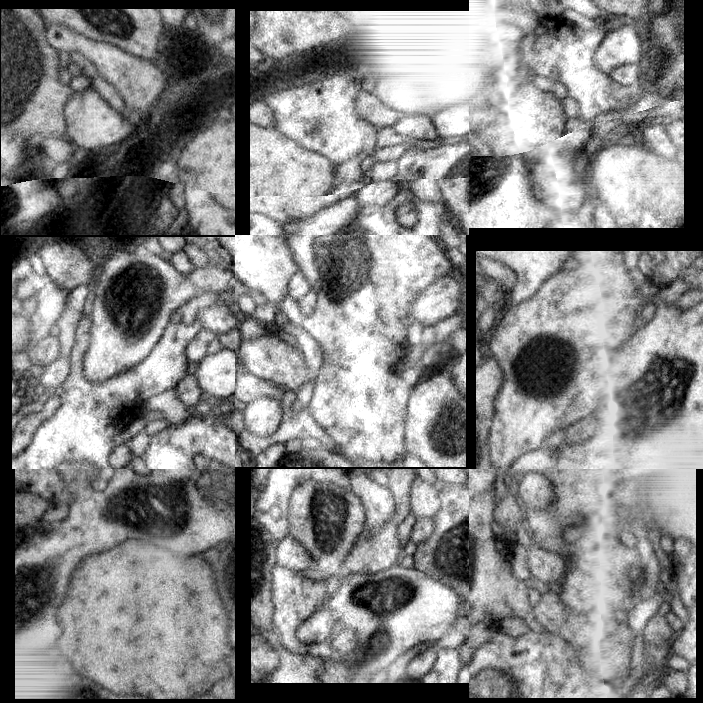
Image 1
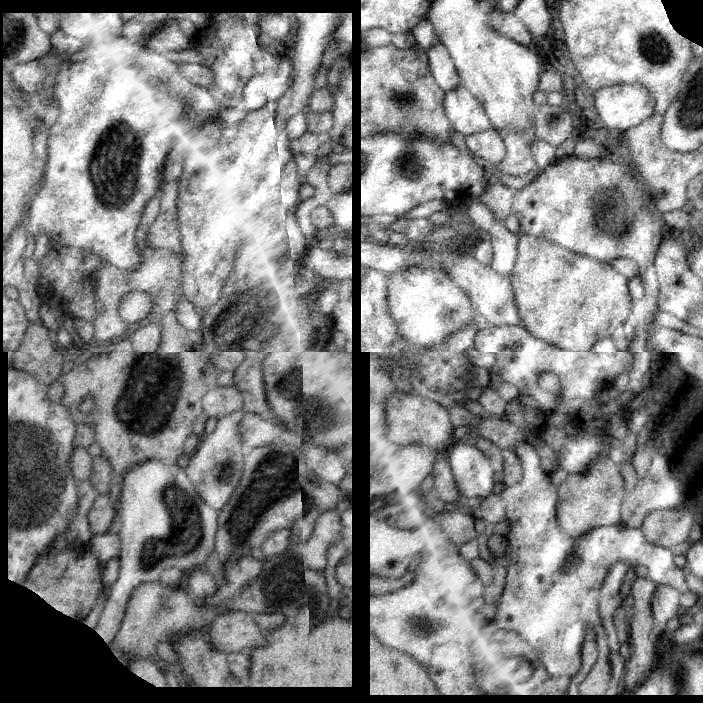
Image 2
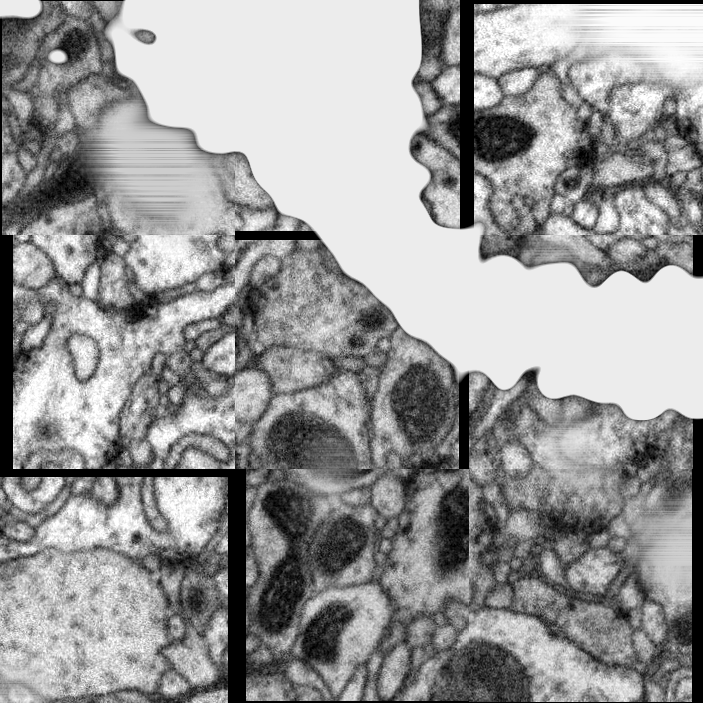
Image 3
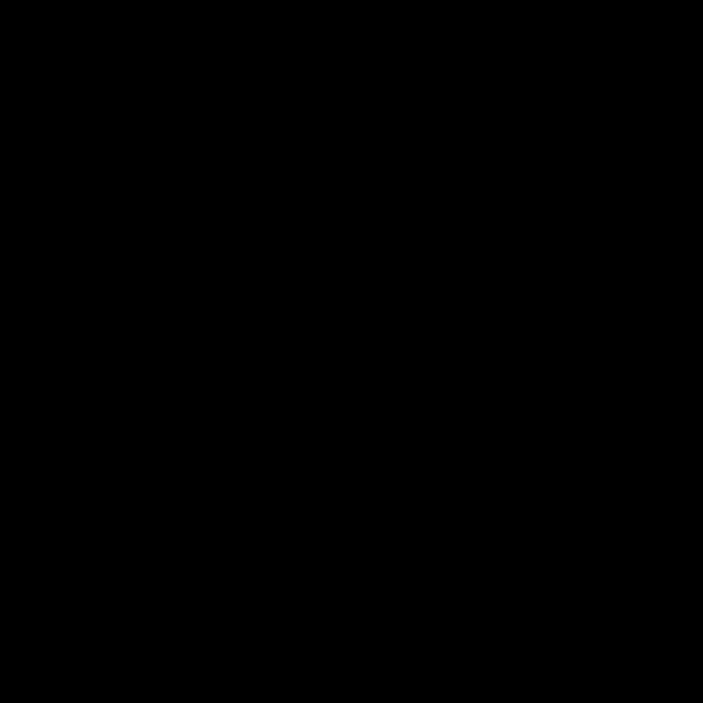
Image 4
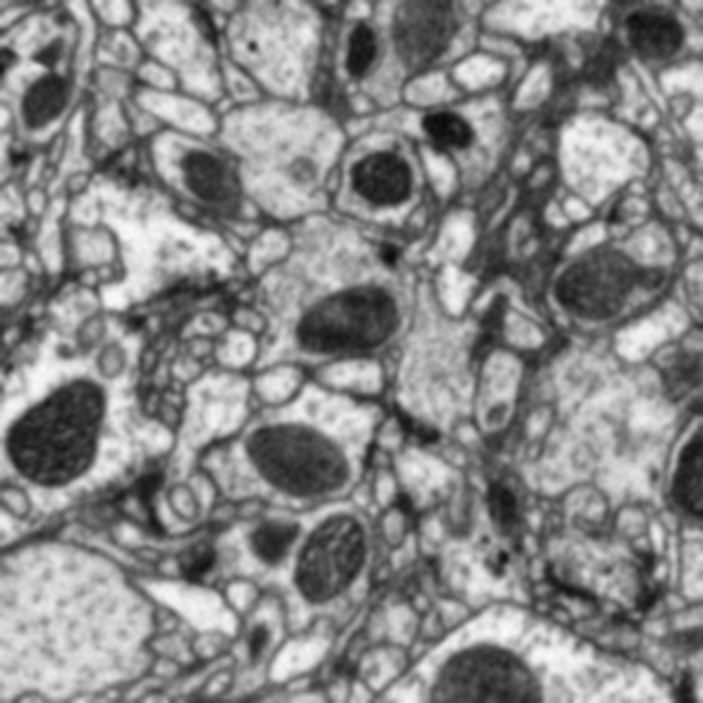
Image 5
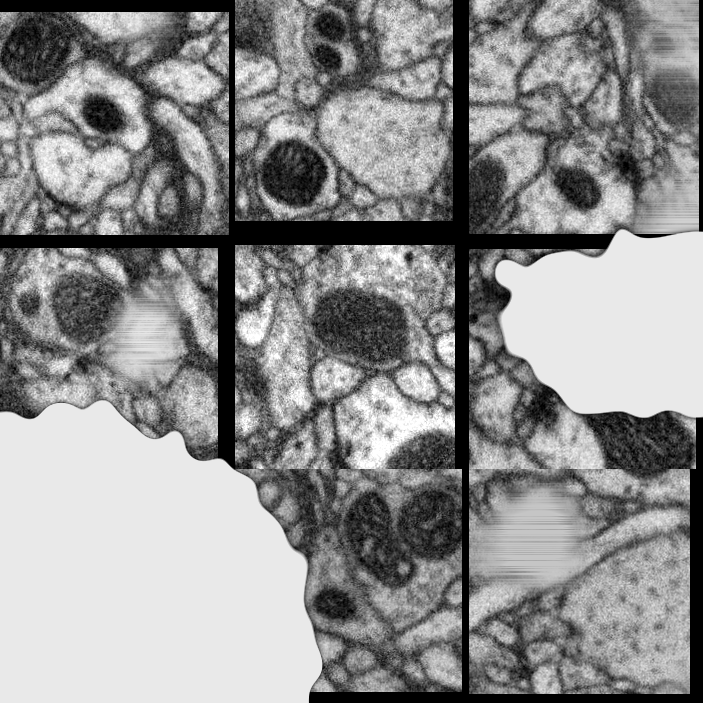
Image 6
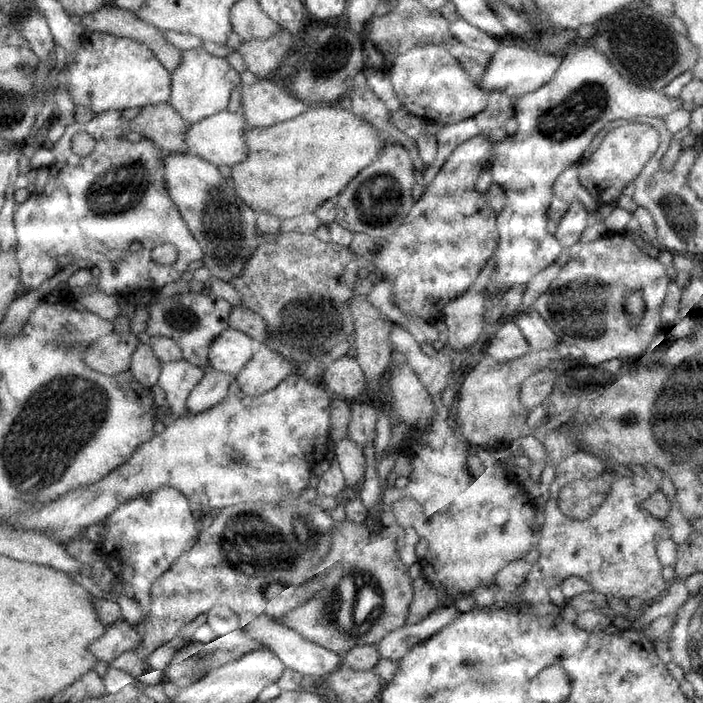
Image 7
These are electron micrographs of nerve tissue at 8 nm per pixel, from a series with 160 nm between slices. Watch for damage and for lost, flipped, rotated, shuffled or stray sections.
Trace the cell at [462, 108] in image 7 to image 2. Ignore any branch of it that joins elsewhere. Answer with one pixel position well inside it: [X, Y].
[487, 145]

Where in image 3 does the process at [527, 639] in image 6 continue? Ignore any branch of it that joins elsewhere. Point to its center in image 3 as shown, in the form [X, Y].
[191, 657]

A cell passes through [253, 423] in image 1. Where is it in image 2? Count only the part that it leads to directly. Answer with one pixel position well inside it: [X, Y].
[410, 465]

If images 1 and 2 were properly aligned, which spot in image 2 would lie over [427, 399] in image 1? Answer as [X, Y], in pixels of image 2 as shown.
[273, 328]

